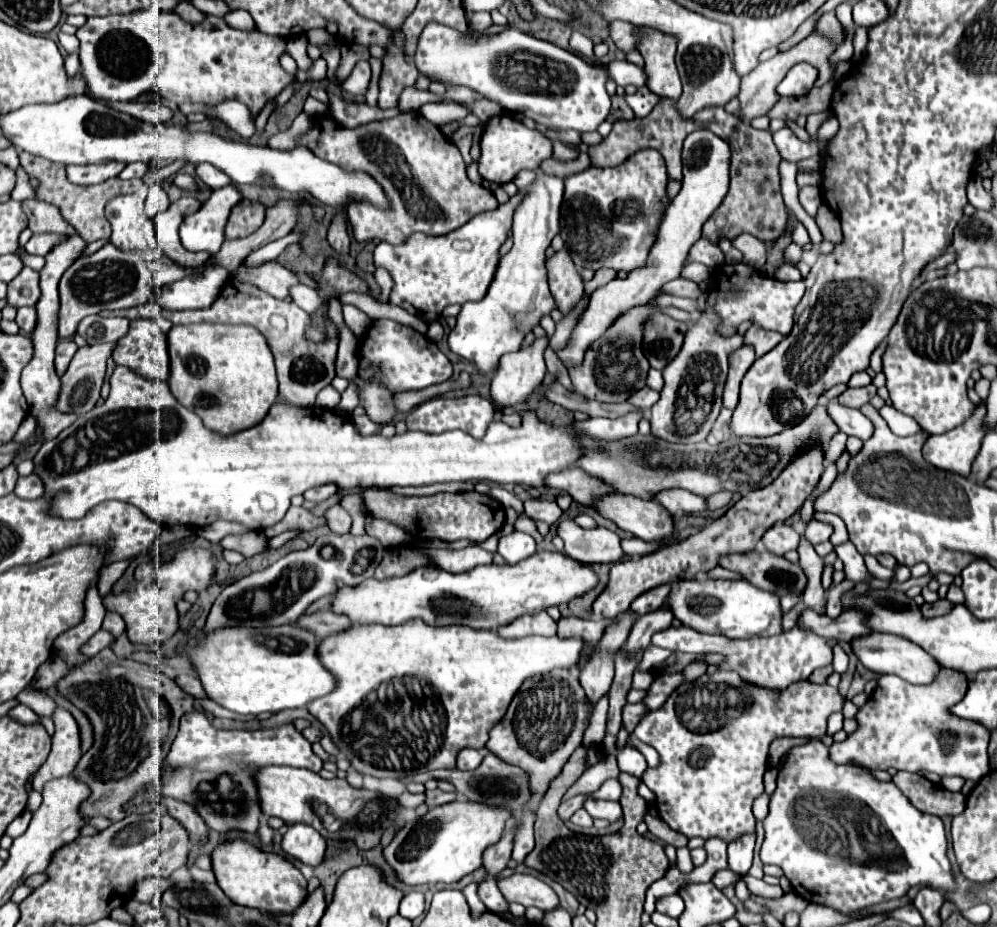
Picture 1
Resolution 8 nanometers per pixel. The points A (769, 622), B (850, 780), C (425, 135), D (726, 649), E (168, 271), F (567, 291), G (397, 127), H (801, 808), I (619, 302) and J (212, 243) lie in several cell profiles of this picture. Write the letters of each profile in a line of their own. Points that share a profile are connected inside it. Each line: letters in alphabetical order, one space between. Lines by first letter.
A
B H
C G
D
E
F
I
J

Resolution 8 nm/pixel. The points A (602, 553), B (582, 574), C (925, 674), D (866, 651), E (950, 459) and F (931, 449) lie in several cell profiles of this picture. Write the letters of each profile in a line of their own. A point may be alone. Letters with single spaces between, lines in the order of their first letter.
A
B
C D
E F

